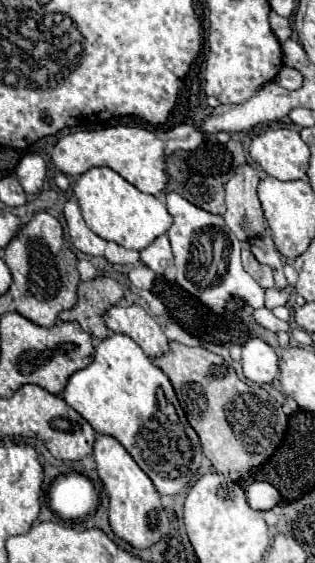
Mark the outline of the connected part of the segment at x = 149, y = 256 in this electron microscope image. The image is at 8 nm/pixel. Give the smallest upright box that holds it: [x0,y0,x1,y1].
[141,234,176,281]

